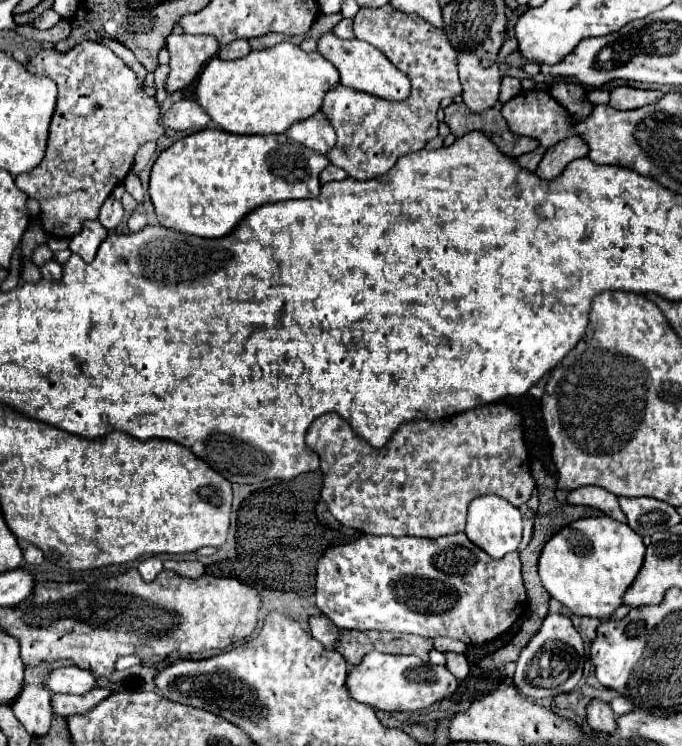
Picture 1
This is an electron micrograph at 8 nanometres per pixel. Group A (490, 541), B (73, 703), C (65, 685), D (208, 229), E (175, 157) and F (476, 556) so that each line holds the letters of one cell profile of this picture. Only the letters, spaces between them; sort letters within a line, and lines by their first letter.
A
B
C
D E
F

